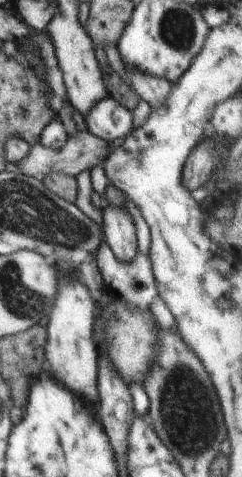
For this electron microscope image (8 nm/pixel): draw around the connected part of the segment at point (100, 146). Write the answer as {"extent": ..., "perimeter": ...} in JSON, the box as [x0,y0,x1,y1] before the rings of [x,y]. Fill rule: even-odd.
{"extent":[16,131,112,180],"perimeter":[[[77,131],[74,136],[69,136],[66,144],[62,149],[52,149],[44,147],[41,143],[31,146],[28,155],[22,161],[16,164],[22,174],[35,177],[42,180],[48,174],[64,174],[74,176],[82,171],[91,171],[99,163],[110,155],[112,149],[109,146],[110,142],[96,137],[93,133],[86,131]]]}

